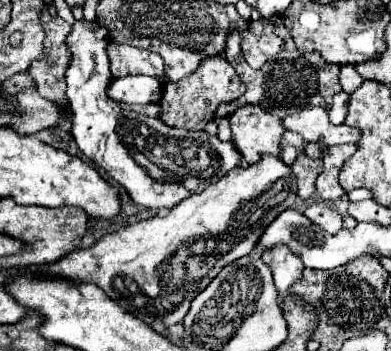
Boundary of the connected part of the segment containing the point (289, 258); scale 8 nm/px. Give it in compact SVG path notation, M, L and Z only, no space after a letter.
M276 245L274 249L266 249L262 253L262 261L272 269L276 289L282 295L294 285L294 281L302 277L302 271L304 271L302 259L294 255L288 245Z

